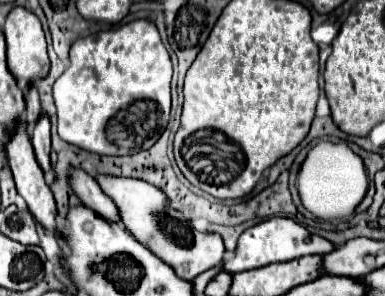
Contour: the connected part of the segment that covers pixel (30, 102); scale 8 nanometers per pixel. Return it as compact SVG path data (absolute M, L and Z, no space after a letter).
M31 84L31 88L27 88L25 92L25 120L27 124L35 124L39 114L41 114L41 102L39 102L39 94L37 94L37 88Z

